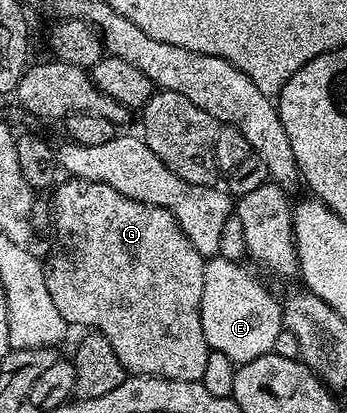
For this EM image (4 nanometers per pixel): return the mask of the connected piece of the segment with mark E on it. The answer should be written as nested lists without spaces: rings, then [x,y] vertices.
[[[222,256],[208,257],[203,267],[203,295],[201,296],[201,328],[208,347],[217,352],[225,352],[229,360],[242,364],[257,360],[257,356],[272,353],[277,344],[277,336],[283,331],[283,302],[275,299],[267,291],[267,286],[255,274],[243,267],[244,263]]]

